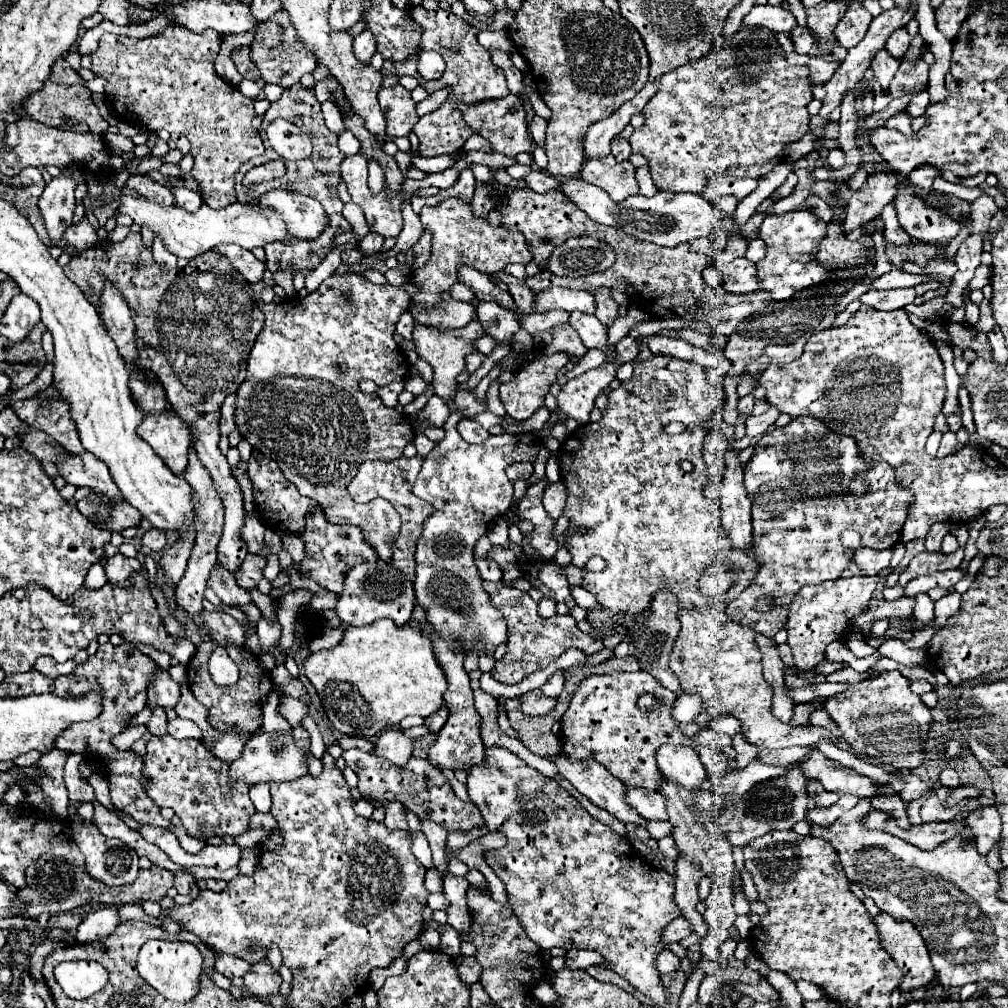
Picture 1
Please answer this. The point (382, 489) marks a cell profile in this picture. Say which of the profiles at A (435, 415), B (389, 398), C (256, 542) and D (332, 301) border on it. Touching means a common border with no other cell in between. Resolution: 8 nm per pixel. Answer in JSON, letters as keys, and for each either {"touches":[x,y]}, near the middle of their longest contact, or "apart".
{"A":"apart","B":"apart","C":"apart","D":{"touches":[377,497]}}

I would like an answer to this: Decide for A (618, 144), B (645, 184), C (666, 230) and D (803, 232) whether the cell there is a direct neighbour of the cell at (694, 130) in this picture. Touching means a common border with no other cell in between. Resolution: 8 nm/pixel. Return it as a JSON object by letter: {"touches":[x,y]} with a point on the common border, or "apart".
{"A":{"touches":[630,145]},"B":{"touches":[652,178]},"C":{"touches":[680,192]},"D":"apart"}

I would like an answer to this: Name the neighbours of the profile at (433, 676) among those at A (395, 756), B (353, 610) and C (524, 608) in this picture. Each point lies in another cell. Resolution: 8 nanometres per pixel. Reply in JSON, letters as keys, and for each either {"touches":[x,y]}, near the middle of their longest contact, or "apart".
{"A":{"touches":[387,729]},"B":{"touches":[379,619]},"C":"apart"}

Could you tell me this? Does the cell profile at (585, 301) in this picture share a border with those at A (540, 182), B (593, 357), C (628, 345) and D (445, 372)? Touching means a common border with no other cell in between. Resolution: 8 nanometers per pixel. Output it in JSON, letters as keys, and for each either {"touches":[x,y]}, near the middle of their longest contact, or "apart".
{"A":"apart","B":"apart","C":"apart","D":"apart"}

